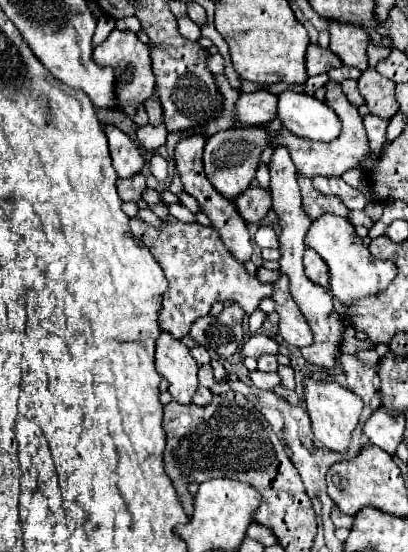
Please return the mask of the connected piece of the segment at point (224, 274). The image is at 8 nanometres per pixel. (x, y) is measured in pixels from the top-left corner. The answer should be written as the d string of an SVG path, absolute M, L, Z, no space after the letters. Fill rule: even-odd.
M170 216L160 228L150 226L140 218L130 218L130 228L132 234L142 238L142 242L150 248L168 278L168 290L158 312L158 322L162 330L170 332L178 340L190 332L194 320L210 312L214 300L232 300L252 314L264 296L272 296L272 284L258 282L258 278L250 276L240 262L234 262L234 256L226 252L222 240L210 226L202 226L198 222L186 224Z

